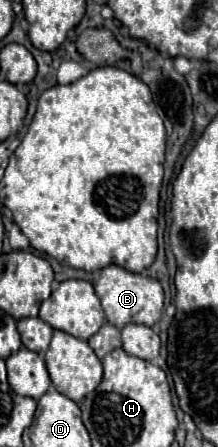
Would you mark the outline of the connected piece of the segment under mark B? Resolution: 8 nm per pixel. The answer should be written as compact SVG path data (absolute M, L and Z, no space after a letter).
M109 265L105 269L101 269L101 277L95 285L95 293L103 305L107 323L115 325L115 327L125 327L129 323L139 323L139 325L147 325L153 327L163 313L163 289L159 285L159 281L151 279L151 277L143 277L131 271L121 269L119 265Z

